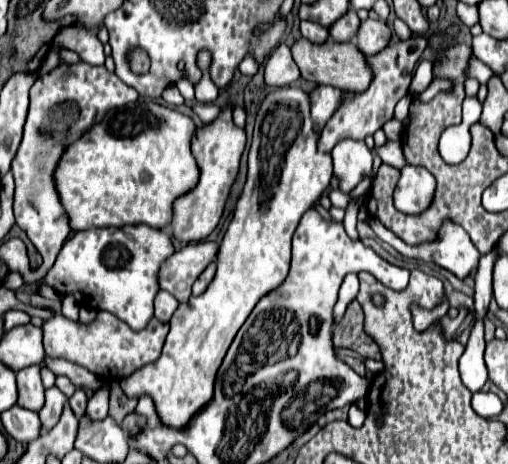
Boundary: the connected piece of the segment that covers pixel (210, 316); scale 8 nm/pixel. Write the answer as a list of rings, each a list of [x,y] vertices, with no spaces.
[[[281,87],[269,93],[261,103],[255,121],[253,143],[249,151],[247,183],[237,201],[235,215],[227,227],[227,233],[219,245],[217,275],[203,295],[191,297],[189,301],[181,303],[179,309],[173,313],[169,323],[171,331],[167,335],[161,357],[155,363],[149,363],[131,373],[129,377],[121,379],[121,387],[127,397],[151,397],[159,421],[163,421],[171,429],[183,429],[191,421],[191,417],[211,401],[215,389],[215,373],[219,371],[219,365],[223,363],[223,357],[227,355],[227,349],[235,339],[235,333],[241,329],[257,301],[265,293],[279,287],[281,281],[287,277],[291,261],[291,237],[303,213],[309,211],[329,187],[331,177],[331,157],[317,151],[317,133],[313,131],[313,121],[309,115],[309,95],[295,87]]]

